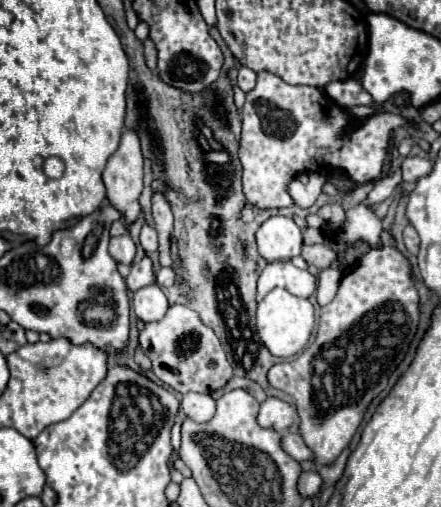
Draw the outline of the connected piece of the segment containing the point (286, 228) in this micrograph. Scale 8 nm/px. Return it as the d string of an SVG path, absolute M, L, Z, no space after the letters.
M271 216L261 224L255 234L259 254L267 262L275 260L291 260L301 254L301 232L291 218L285 216Z

